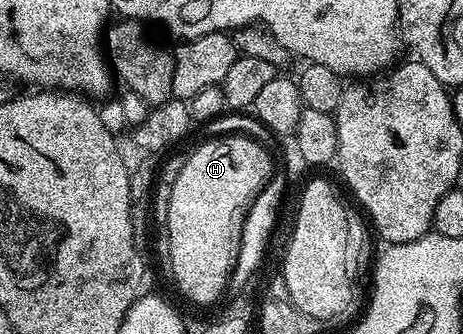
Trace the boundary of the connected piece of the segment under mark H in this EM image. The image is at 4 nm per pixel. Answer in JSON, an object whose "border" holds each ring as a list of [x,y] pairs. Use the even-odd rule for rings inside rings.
{"border":[[[231,135],[229,137],[210,137],[195,149],[191,155],[187,154],[184,158],[184,169],[180,169],[180,177],[172,185],[172,197],[168,201],[168,213],[164,230],[166,230],[166,239],[170,242],[170,271],[174,274],[174,283],[191,299],[194,303],[214,303],[222,295],[222,290],[227,290],[230,282],[230,275],[233,273],[237,261],[237,254],[240,253],[241,231],[244,229],[245,218],[248,217],[250,208],[256,197],[259,197],[264,188],[269,185],[271,176],[274,175],[276,167],[270,164],[272,158],[271,152],[265,151],[260,145],[256,145],[251,139],[243,139],[241,135]]]}

